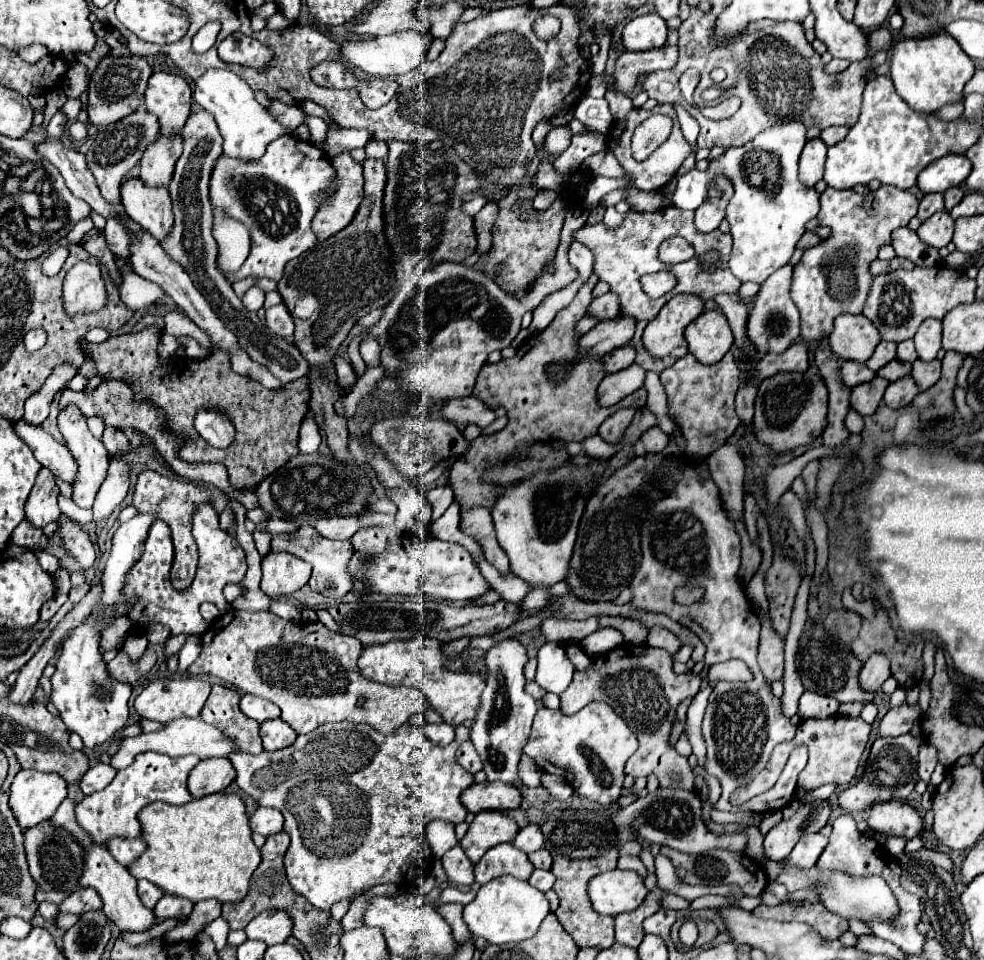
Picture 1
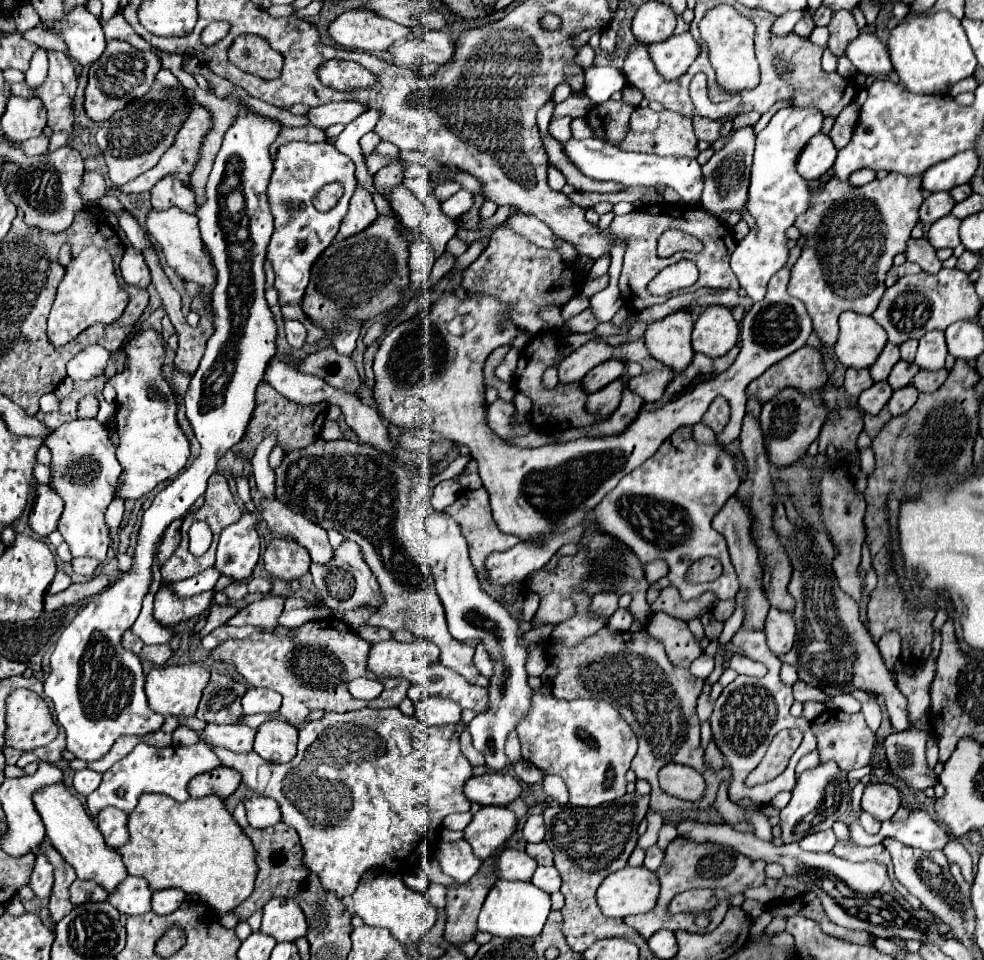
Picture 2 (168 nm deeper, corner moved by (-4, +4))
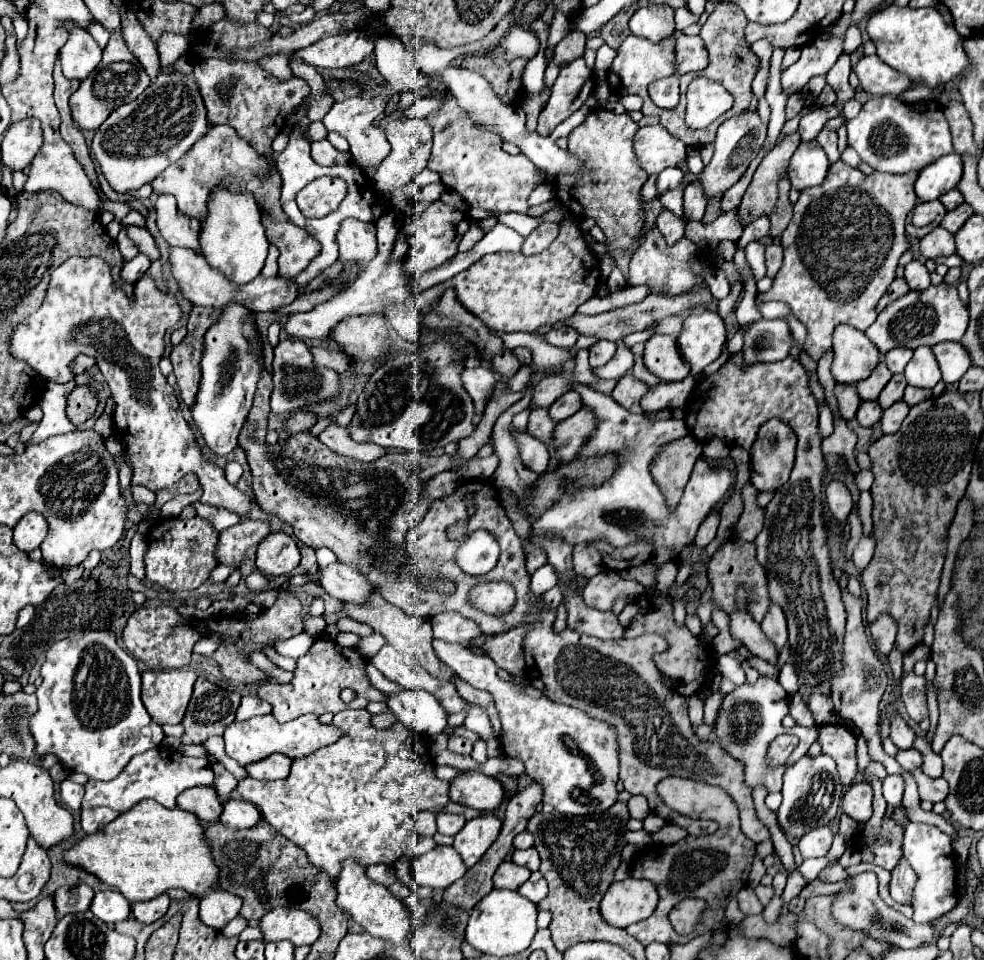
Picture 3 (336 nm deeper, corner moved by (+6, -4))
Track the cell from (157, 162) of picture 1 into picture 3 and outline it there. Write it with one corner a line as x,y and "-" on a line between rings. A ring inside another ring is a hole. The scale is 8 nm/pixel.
162,194
156,200
156,214
158,214
158,228
164,240
172,246
190,248
198,254
200,252
200,222
188,216
178,214
176,200
170,194

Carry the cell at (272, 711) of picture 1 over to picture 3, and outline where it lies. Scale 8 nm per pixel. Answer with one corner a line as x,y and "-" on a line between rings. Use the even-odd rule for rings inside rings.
242,696
242,704
236,712
236,720
250,720
254,716
262,716
262,714
270,714
272,706
264,700
260,700
258,696

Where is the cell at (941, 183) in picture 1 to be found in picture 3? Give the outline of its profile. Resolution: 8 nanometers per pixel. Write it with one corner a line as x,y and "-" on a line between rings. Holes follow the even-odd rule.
952,152
940,156
934,164
926,166
916,180
916,196
922,202
930,202
940,198
944,192
956,188
962,178
962,158

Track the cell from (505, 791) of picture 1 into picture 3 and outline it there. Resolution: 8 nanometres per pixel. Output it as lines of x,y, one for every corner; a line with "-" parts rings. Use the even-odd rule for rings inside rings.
460,770
458,776
450,782
448,796
452,802
468,808
494,810
504,800
504,788
496,778
486,776
478,770

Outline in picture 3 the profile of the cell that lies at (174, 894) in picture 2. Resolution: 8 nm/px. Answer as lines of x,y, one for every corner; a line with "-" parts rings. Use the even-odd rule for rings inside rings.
166,894
156,896
148,902
132,902
132,916
140,922
152,924
152,922
156,922
158,918
162,918
166,914
168,904
170,904
170,898

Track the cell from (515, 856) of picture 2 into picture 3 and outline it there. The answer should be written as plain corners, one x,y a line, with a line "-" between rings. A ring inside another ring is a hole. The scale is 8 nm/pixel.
510,860
502,862
494,874
494,888
508,888
508,890
518,890
528,878
530,878
530,870
522,868

